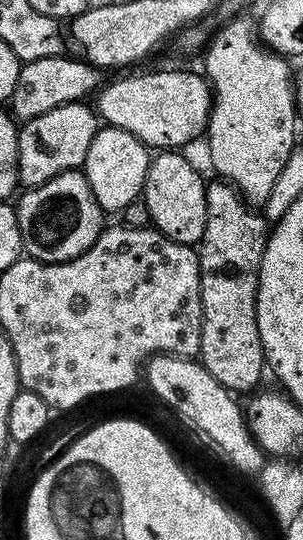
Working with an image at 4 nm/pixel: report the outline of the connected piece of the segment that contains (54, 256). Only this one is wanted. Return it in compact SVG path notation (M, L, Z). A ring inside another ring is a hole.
M85 172L61 173L48 183L27 188L25 192L16 201L25 256L44 263L64 263L84 255L84 251L96 243L104 228L104 210L96 203L96 195L92 195Z

